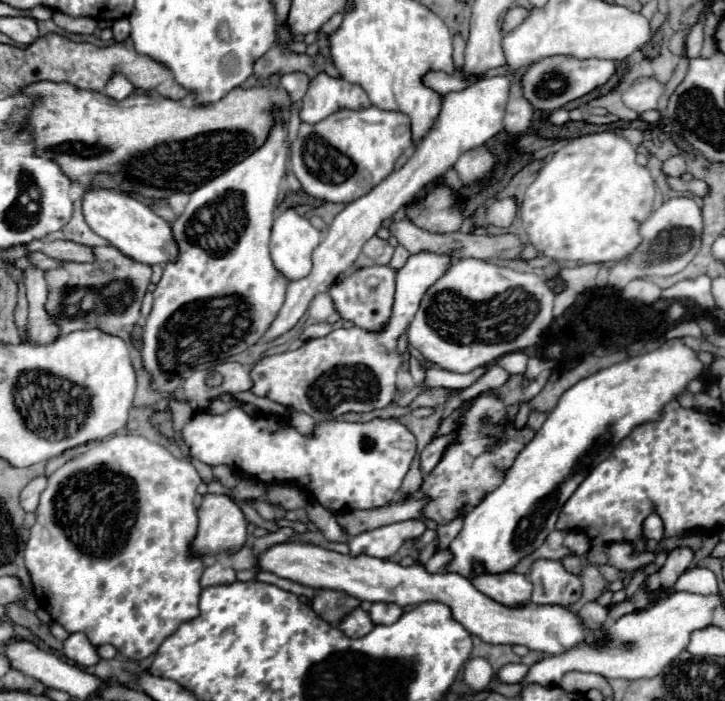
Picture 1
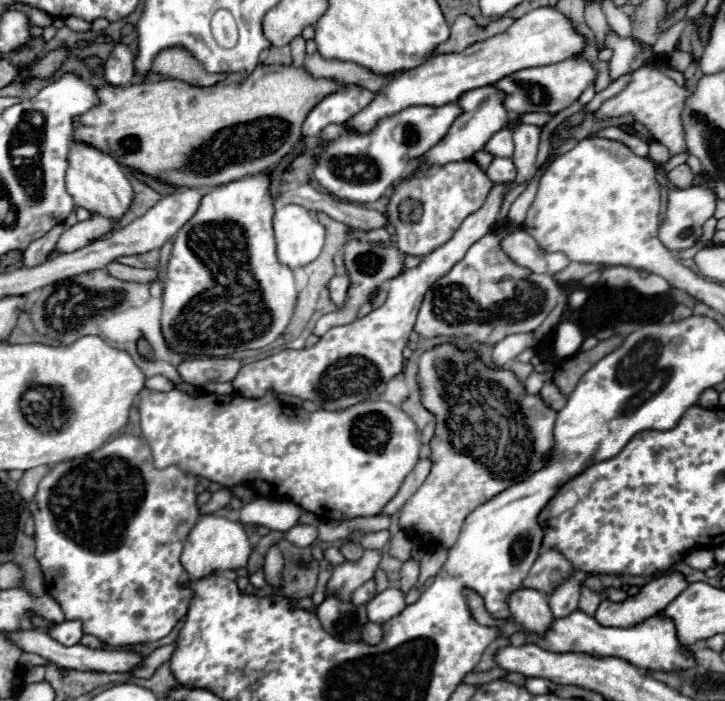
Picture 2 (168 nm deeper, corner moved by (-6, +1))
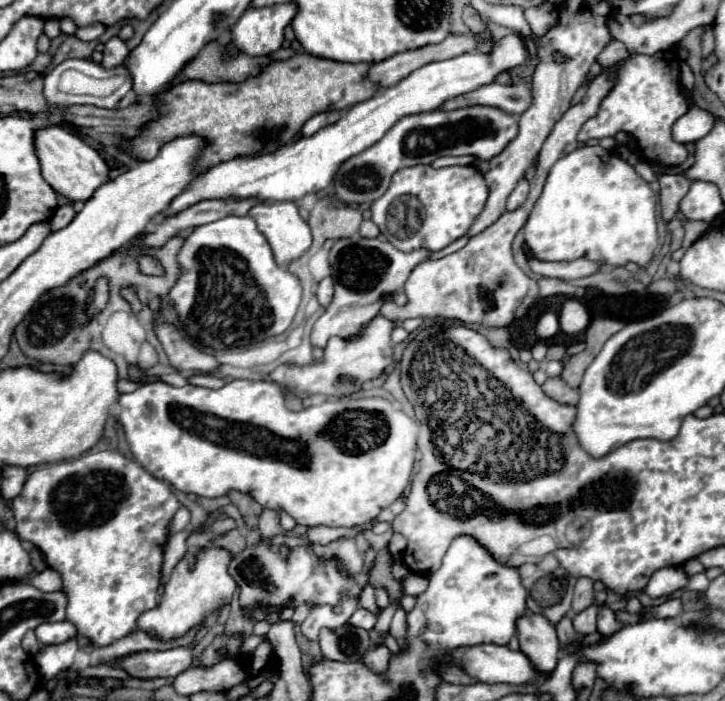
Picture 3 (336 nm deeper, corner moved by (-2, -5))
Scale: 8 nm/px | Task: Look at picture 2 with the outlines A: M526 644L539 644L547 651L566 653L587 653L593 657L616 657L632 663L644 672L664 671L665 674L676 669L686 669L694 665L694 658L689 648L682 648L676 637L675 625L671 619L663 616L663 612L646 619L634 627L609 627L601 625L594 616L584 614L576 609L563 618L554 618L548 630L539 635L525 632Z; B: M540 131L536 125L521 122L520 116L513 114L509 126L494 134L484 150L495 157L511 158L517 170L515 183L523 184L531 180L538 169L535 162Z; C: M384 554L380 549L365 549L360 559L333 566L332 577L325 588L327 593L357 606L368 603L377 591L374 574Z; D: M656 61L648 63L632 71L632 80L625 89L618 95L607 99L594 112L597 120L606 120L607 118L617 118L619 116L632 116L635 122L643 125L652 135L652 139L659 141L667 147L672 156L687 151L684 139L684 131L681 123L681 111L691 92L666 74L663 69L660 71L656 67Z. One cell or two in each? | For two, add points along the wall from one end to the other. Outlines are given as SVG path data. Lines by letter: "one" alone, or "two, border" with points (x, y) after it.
A: one
B: two, border (509, 126), (514, 147), (510, 155), (511, 157)
C: two, border (373, 578), (360, 585), (350, 595), (350, 600)
D: one

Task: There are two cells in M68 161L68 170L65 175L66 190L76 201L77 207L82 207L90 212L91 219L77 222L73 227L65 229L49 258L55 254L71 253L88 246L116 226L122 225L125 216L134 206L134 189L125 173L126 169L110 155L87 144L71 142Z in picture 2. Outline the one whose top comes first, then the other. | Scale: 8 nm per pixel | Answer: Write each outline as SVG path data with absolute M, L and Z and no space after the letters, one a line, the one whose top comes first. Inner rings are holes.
M71 142L68 153L68 170L65 175L66 190L76 201L77 207L87 209L90 214L104 216L122 225L125 216L133 208L134 189L125 173L125 168L120 166L110 155L98 151L87 144Z
M91 214L91 219L88 221L77 222L73 227L62 232L62 236L49 258L55 254L71 253L82 249L115 227L116 224L113 220L105 219L104 216L98 214Z

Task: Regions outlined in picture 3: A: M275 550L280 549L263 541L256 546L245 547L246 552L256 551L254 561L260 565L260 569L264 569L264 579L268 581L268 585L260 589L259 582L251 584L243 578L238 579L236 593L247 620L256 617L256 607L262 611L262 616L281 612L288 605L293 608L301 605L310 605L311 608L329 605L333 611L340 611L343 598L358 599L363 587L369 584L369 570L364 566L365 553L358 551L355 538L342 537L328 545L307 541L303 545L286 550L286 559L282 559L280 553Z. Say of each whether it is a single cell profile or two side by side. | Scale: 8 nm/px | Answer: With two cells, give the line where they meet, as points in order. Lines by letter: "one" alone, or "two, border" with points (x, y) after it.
A: one

